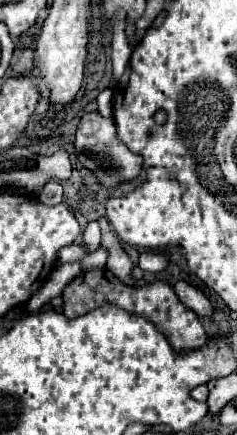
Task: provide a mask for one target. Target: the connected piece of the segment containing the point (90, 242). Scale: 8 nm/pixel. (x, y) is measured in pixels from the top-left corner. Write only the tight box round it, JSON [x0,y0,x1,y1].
[82,221,100,251]

